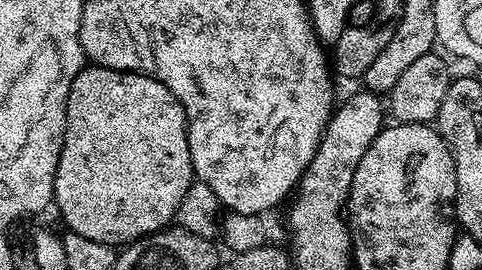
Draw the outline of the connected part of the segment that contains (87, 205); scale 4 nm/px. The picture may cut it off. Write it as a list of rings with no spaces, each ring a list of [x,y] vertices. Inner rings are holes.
[[[87,66],[76,74],[68,90],[66,129],[52,201],[69,231],[111,246],[143,240],[153,232],[163,231],[177,217],[180,198],[184,198],[194,179],[186,115],[168,86],[141,72],[121,72],[115,68]]]

